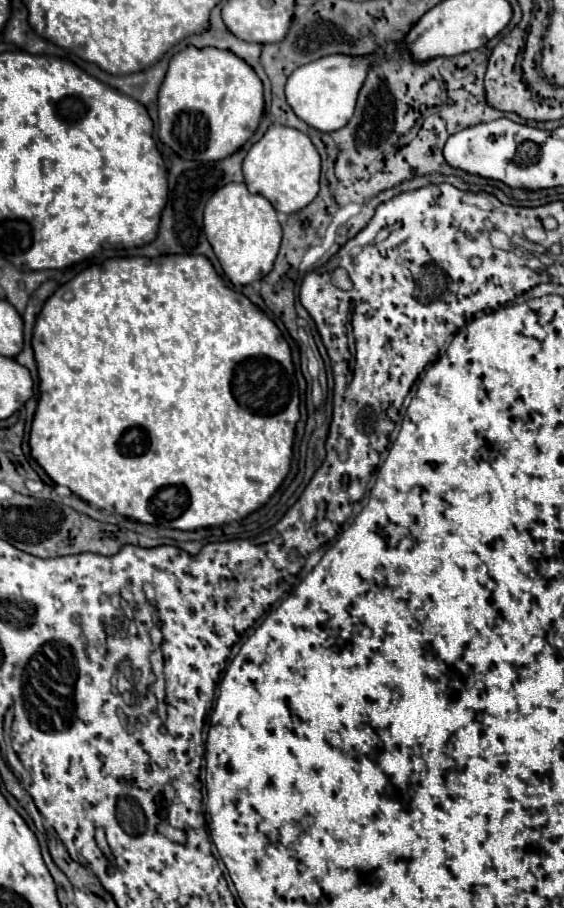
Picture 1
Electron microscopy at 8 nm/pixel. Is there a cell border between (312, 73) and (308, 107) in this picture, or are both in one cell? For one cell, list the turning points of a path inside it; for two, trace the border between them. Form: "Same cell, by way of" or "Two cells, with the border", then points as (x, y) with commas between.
Same cell, by way of (310, 91)

